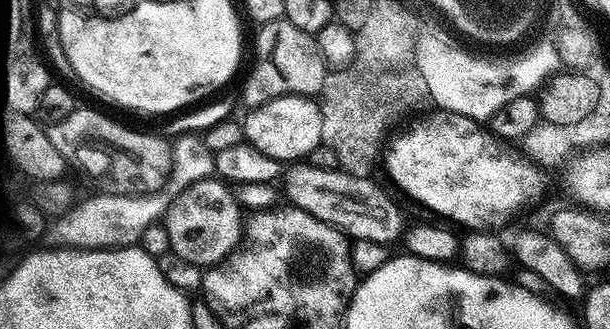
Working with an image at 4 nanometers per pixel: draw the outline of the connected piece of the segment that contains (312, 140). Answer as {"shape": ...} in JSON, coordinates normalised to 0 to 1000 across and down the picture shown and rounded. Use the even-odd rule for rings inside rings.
{"shape":[[[449,295],[446,307],[416,322],[405,359],[397,359],[403,438],[461,495],[484,495],[503,483],[528,422],[528,337],[525,310],[508,295]]]}

